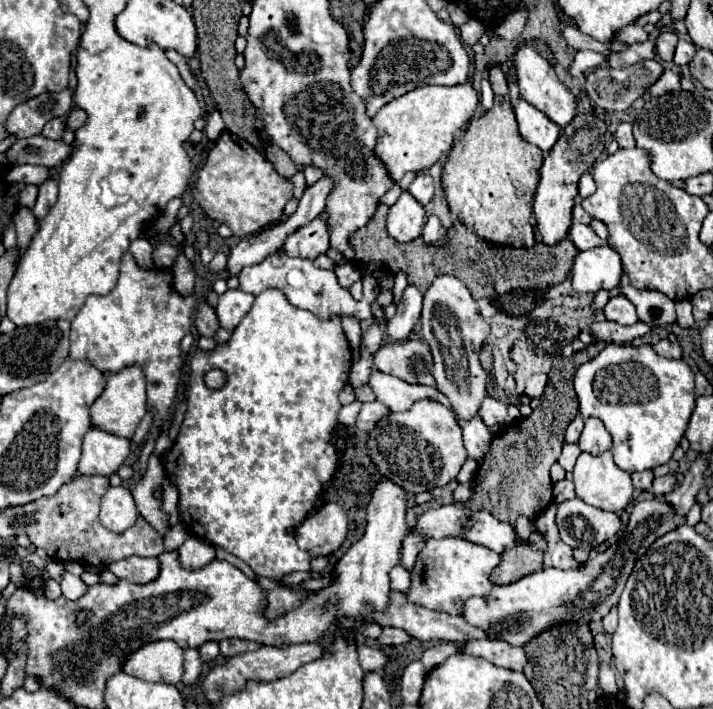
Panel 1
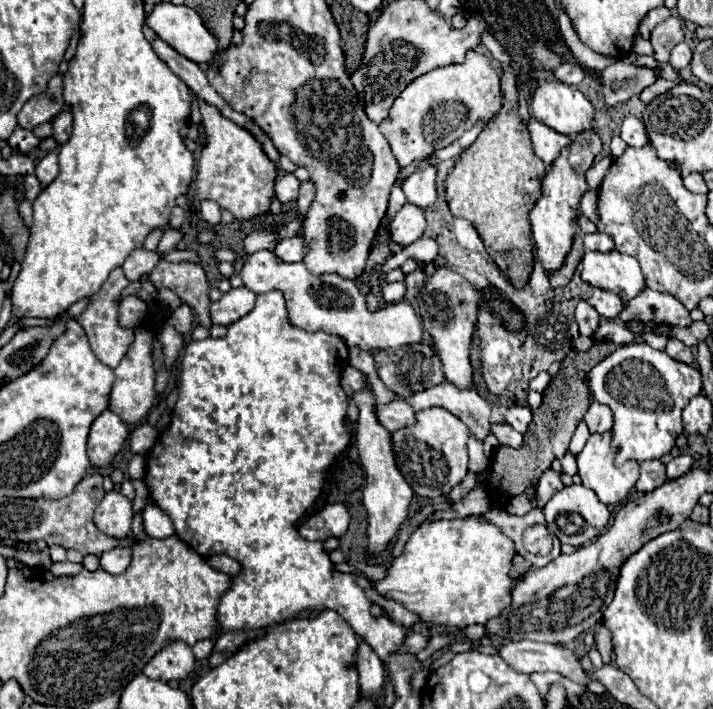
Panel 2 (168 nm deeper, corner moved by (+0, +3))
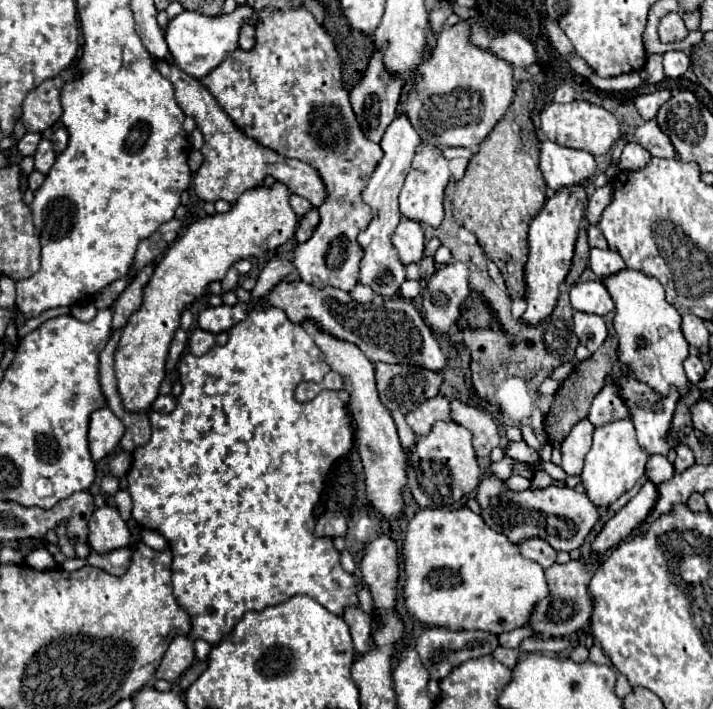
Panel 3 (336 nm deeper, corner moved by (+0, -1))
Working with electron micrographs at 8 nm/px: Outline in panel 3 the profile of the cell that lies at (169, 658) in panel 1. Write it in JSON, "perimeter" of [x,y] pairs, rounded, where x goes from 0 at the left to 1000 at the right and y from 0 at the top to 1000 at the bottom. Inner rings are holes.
{"perimeter":[[[247,897],[241,903],[241,908],[236,911],[236,917],[233,917],[233,922],[230,922],[216,956],[219,959],[244,962],[264,945],[269,931],[272,931],[269,903],[264,897]]]}

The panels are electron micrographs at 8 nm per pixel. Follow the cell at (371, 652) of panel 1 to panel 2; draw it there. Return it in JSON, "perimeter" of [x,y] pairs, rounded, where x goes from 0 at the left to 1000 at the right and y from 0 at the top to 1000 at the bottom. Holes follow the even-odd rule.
{"perimeter":[[[572,894],[572,903],[567,903],[567,914],[572,914],[572,920],[586,922],[589,917],[595,917],[600,911],[600,900],[595,894]]]}

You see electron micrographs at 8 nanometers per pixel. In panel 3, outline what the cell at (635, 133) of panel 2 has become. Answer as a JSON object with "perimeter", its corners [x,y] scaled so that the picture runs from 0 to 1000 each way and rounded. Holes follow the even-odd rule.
{"perimeter":[[[909,169],[900,178],[895,178],[889,183],[889,197],[903,212],[909,212],[914,220],[923,220],[923,223],[948,223],[948,214],[945,214],[942,203],[940,203],[940,195],[923,181],[923,175],[917,169]]]}

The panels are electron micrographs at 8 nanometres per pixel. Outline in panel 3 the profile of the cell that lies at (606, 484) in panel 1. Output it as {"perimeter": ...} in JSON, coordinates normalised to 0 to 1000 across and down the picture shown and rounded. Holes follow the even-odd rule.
{"perimeter":[[[881,590],[836,604],[830,632],[822,643],[819,663],[816,663],[816,683],[827,708],[847,717],[864,708],[875,694],[881,694],[900,674],[906,649],[909,640],[895,629],[889,598]]]}

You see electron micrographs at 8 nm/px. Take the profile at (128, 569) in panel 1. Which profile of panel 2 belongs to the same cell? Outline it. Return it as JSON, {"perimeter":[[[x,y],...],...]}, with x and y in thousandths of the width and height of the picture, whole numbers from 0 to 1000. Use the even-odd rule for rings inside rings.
{"perimeter":[[[163,770],[140,784],[140,798],[154,810],[168,810],[180,801],[185,790],[185,776],[180,770]]]}

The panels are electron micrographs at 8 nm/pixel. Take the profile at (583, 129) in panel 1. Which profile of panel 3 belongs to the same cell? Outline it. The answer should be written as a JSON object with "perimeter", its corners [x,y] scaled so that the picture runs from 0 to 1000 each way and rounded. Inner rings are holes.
{"perimeter":[[[805,260],[802,265],[785,265],[785,271],[777,271],[777,276],[766,282],[763,293],[743,316],[743,330],[741,330],[743,361],[741,361],[738,384],[735,384],[735,395],[741,403],[741,415],[738,415],[741,434],[732,449],[741,457],[755,457],[760,449],[766,449],[777,437],[783,406],[799,381],[808,333],[811,333],[811,324],[819,307],[822,279],[825,279],[822,260]]]}

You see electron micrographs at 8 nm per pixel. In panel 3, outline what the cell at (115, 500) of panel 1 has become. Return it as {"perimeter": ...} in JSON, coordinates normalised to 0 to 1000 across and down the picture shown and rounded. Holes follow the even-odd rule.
{"perimeter":[[[146,711],[137,717],[123,736],[123,748],[123,767],[135,779],[154,779],[182,767],[182,748],[163,714]]]}

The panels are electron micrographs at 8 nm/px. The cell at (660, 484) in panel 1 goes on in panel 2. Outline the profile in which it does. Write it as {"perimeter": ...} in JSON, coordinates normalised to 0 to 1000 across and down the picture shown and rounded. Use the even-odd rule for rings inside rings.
{"perimeter":[[[954,640],[954,643],[942,646],[942,649],[940,649],[940,654],[934,657],[937,674],[942,677],[942,674],[951,674],[951,671],[962,669],[962,666],[971,660],[971,654],[973,654],[973,646],[971,646],[968,640]]]}

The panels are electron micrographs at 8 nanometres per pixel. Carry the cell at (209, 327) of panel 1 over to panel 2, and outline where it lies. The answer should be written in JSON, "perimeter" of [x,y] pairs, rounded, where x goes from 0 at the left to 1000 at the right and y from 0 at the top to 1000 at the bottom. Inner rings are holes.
{"perimeter":[[[224,367],[210,386],[210,395],[219,406],[236,406],[247,412],[255,420],[255,426],[278,443],[281,457],[295,463],[295,403],[286,381],[278,372],[241,372],[236,367]]]}

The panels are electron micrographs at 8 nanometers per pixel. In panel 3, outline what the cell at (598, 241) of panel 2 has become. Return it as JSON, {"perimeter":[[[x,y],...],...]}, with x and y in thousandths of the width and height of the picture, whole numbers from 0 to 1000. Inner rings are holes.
{"perimeter":[[[827,353],[827,378],[839,392],[850,392],[875,378],[875,367],[864,353]]]}

